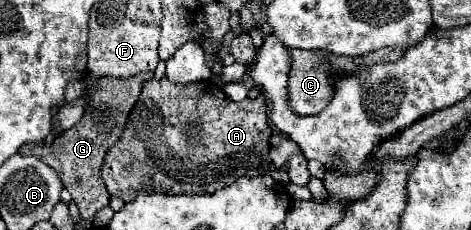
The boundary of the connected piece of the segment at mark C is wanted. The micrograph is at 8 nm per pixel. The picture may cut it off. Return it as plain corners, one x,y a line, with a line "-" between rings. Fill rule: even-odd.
382,48
376,50
374,54
350,58
350,56
334,56
330,52
320,52
320,50
290,50
290,76
288,76
288,104
296,116
310,116
322,112
332,96
334,96
334,82
342,74
352,74
358,72
360,68
368,68
372,64
380,62
396,62
402,56
400,48

